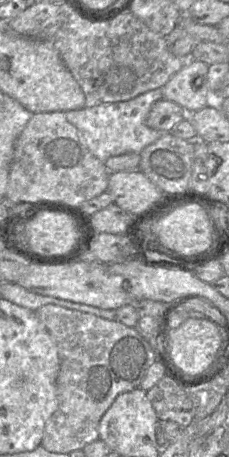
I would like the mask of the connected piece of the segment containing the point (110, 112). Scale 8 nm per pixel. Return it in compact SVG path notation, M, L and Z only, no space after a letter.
M158 88L158 89L154 89L154 90L150 90L148 92L145 92L145 93L143 93L143 94L141 94L131 100L114 102L114 103L103 103L103 104L89 107L89 108L82 108L82 109L78 109L78 110L66 111L64 113L65 113L66 119L72 125L74 125L76 127L76 129L78 130L78 135L79 135L81 142L89 149L89 151L96 158L98 158L99 160L101 160L102 162L105 163L105 161L112 156L118 156L121 154L126 154L126 153L131 153L131 152L140 153L145 147L147 147L148 145L150 145L150 144L154 143L156 140L158 140L162 136L163 133L170 133L170 132L161 132L161 131L152 129L146 125L146 118L151 110L152 105L161 99L163 99L162 89Z

